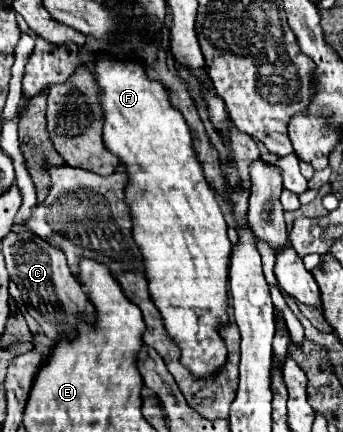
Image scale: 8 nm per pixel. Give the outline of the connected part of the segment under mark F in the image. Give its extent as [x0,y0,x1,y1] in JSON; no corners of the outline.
[94,56,232,378]

